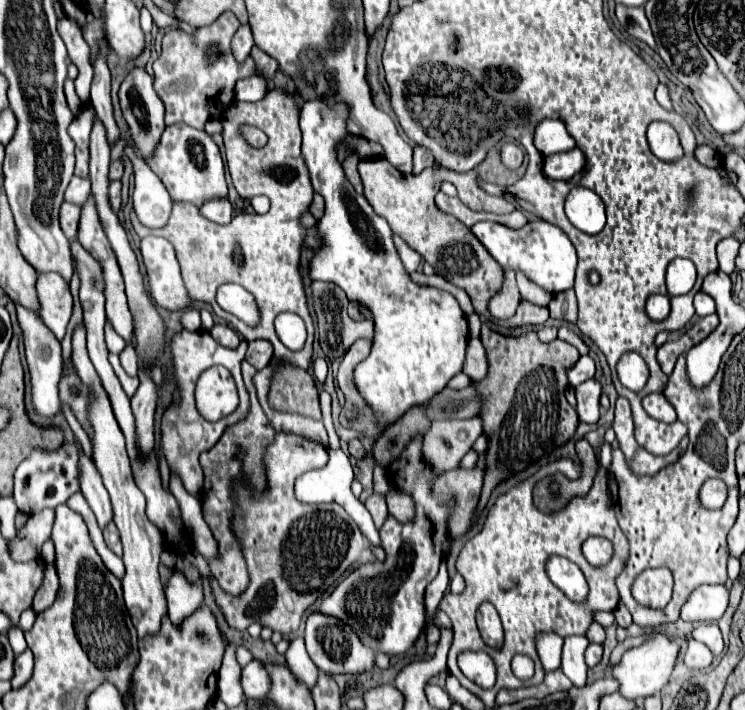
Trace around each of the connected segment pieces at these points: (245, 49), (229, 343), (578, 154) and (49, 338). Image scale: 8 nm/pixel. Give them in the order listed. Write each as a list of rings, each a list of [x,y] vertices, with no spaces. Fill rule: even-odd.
[[[244,24],[244,26],[240,26],[240,28],[238,28],[238,32],[236,32],[236,34],[234,34],[234,38],[232,38],[232,52],[234,52],[236,60],[246,58],[246,56],[250,54],[252,46],[254,46],[252,28],[250,28],[250,24]]]
[[[215,324],[214,328],[210,330],[210,334],[212,334],[212,338],[214,338],[218,344],[224,347],[235,349],[240,344],[238,334],[227,324]]]
[[[574,148],[570,152],[552,154],[544,162],[544,172],[554,180],[570,180],[586,166],[586,156],[580,148]]]
[[[16,306],[16,310],[18,310],[18,322],[24,332],[26,362],[28,362],[28,370],[30,370],[30,382],[32,382],[32,402],[40,414],[54,416],[60,410],[60,400],[58,400],[58,380],[62,374],[60,342],[52,336],[52,332],[48,332],[48,328],[44,324],[40,324],[40,320],[34,316],[34,312],[30,312],[22,306]]]

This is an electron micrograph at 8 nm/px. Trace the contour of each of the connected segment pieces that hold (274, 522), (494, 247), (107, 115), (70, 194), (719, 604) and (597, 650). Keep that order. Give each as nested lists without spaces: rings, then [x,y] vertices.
[[[280,432],[280,434],[276,434],[274,444],[268,446],[264,460],[266,460],[266,474],[268,474],[268,490],[258,494],[248,484],[242,484],[236,488],[238,508],[236,508],[234,530],[240,536],[242,550],[246,556],[246,564],[248,564],[248,572],[250,572],[250,586],[242,596],[230,596],[224,590],[220,590],[216,580],[210,580],[210,584],[212,584],[214,596],[216,596],[216,604],[222,608],[222,612],[232,628],[246,630],[250,624],[260,622],[262,626],[288,636],[298,630],[304,612],[318,598],[324,598],[326,594],[330,594],[342,576],[348,576],[348,572],[352,568],[358,568],[360,564],[376,562],[376,556],[370,548],[368,538],[362,536],[362,532],[358,530],[354,520],[350,520],[350,516],[344,514],[336,504],[322,504],[322,506],[312,508],[310,514],[306,514],[306,506],[294,498],[296,474],[304,474],[306,470],[322,468],[328,462],[328,452],[322,444],[316,444],[316,442],[296,436],[296,434]]]
[[[532,220],[524,228],[512,230],[496,222],[478,222],[472,226],[472,232],[504,268],[522,270],[530,280],[548,292],[558,294],[574,286],[574,272],[578,262],[576,248],[558,226],[544,220]]]
[[[100,56],[98,64],[94,64],[90,102],[96,108],[96,116],[102,120],[104,128],[108,130],[108,144],[114,146],[120,140],[120,128],[114,120],[114,108],[112,108],[112,100],[110,100],[110,70],[104,62],[104,56]]]
[[[74,176],[74,178],[70,180],[70,184],[68,184],[68,188],[66,188],[64,200],[82,206],[84,200],[88,200],[88,196],[90,196],[90,180],[88,180],[88,178],[78,178],[78,176]]]
[[[698,586],[682,606],[680,618],[686,622],[712,622],[720,620],[728,608],[726,586]]]
[[[590,644],[588,646],[588,650],[586,650],[586,664],[592,668],[592,666],[596,666],[598,662],[600,662],[600,658],[602,658],[602,644]]]

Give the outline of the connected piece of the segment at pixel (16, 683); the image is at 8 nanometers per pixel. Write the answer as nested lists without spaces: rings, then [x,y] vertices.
[[[27,648],[20,656],[16,656],[14,664],[14,678],[12,678],[12,688],[22,688],[32,676],[32,652]]]

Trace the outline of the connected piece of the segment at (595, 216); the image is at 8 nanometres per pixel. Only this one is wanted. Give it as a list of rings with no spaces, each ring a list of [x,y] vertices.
[[[584,186],[572,188],[566,198],[566,216],[568,220],[586,234],[598,234],[606,224],[604,202],[600,196]]]

